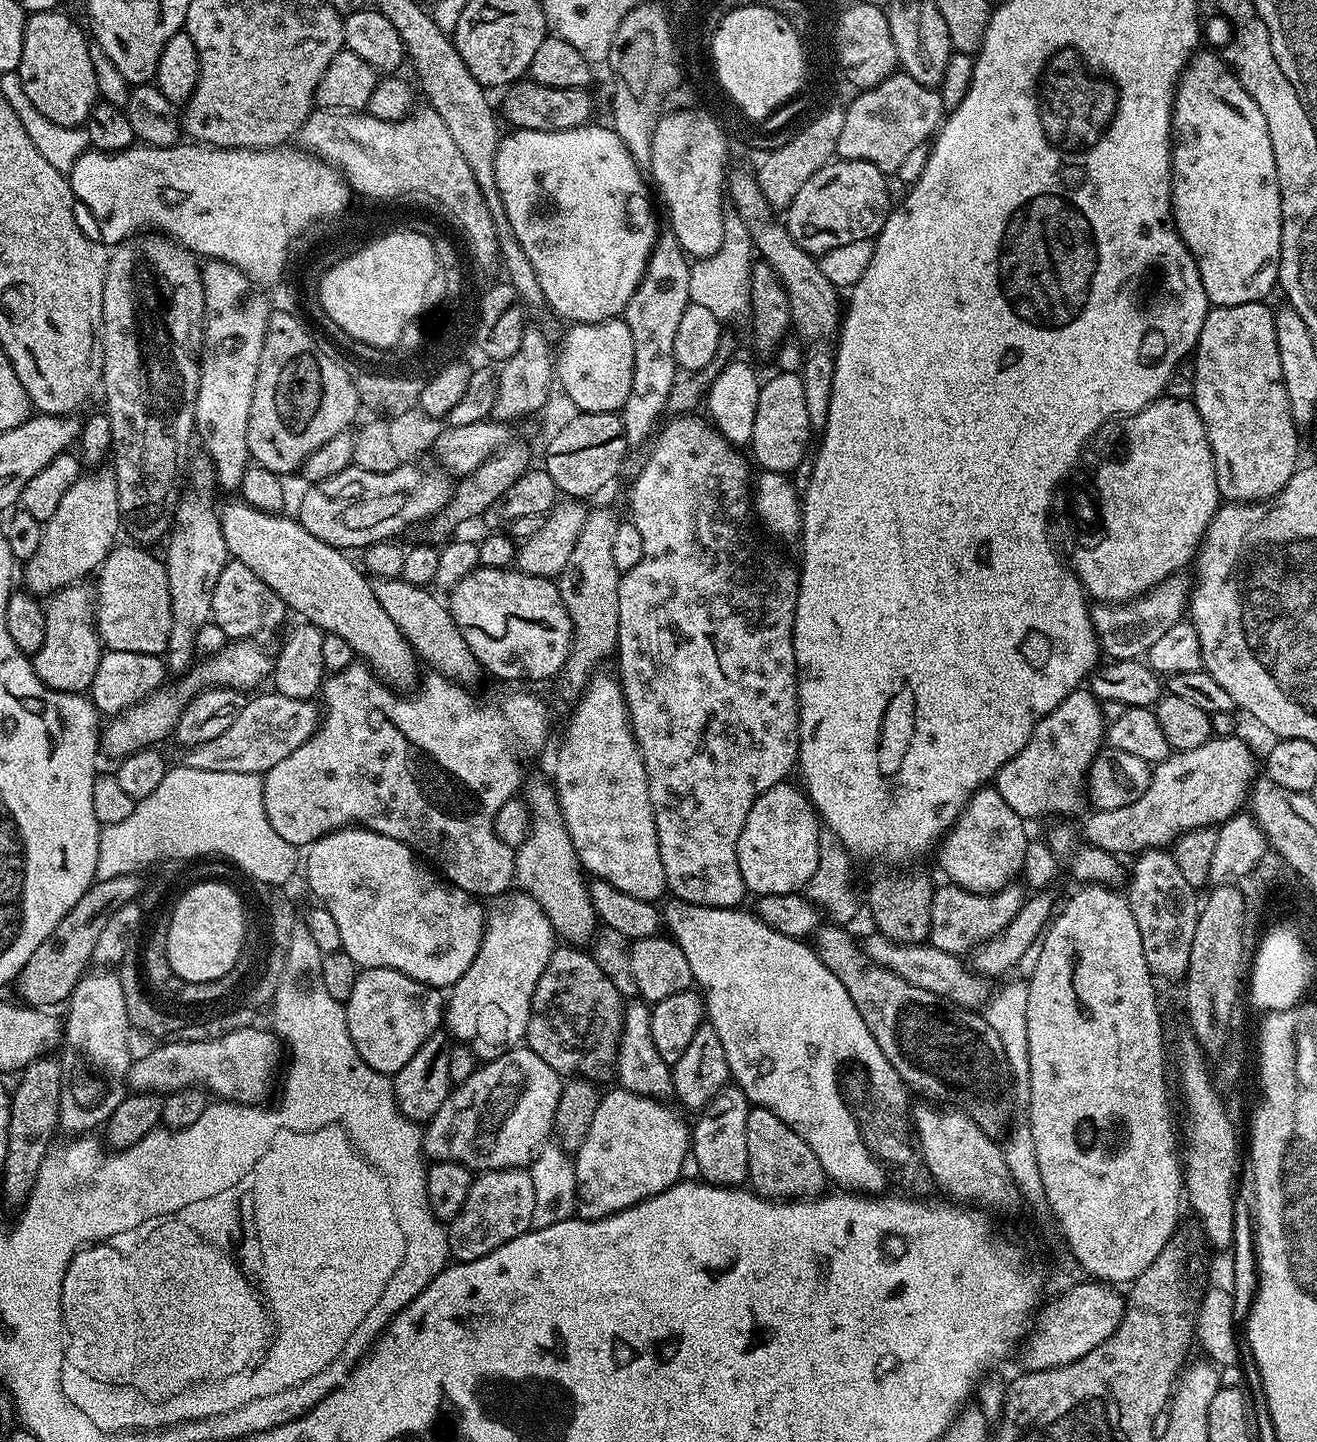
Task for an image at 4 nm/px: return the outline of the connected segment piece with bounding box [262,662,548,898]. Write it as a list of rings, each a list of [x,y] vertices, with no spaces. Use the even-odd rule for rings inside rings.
[[[354,662],[346,670],[331,673],[322,685],[324,704],[322,703],[322,719],[319,728],[304,745],[298,750],[294,750],[294,754],[290,754],[290,758],[282,758],[282,762],[278,762],[278,766],[263,773],[266,818],[269,819],[270,826],[274,828],[280,838],[297,846],[310,846],[315,840],[320,840],[331,832],[337,832],[339,828],[349,826],[368,828],[371,832],[377,832],[386,838],[394,838],[398,842],[402,842],[413,852],[423,857],[425,861],[433,860],[433,862],[428,862],[439,869],[443,879],[454,887],[470,893],[471,896],[495,898],[505,895],[514,884],[516,858],[513,849],[507,848],[496,837],[492,823],[498,810],[502,810],[504,803],[513,799],[525,783],[523,760],[527,756],[534,755],[548,740],[548,708],[538,697],[531,696],[528,692],[512,692],[509,696],[502,697],[501,700],[492,700],[489,704],[479,704],[468,693],[471,691],[465,685],[456,684],[438,672],[429,671],[427,675],[425,680],[423,677],[419,681],[418,687],[411,694],[397,694],[384,681],[377,678],[371,668],[363,662]]]

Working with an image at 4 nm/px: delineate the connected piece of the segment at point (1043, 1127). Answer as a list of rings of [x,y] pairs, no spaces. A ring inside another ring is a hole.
[[[1090,884],[1079,889],[1081,892],[1076,892],[1064,904],[1064,909],[1055,913],[1054,919],[1048,924],[1046,931],[1043,933],[1042,939],[1042,954],[1039,955],[1038,966],[1035,967],[1034,974],[1026,980],[1028,986],[1028,997],[1026,998],[1026,1042],[1030,1042],[1030,1074],[1028,1075],[1028,1083],[1026,1091],[1028,1091],[1028,1117],[1026,1123],[1030,1134],[1034,1138],[1034,1154],[1038,1154],[1038,1170],[1042,1174],[1042,1186],[1046,1190],[1046,1198],[1048,1199],[1049,1213],[1060,1223],[1059,1235],[1068,1243],[1068,1249],[1074,1254],[1077,1265],[1081,1269],[1085,1268],[1089,1272],[1091,1279],[1096,1282],[1107,1282],[1112,1286],[1131,1285],[1142,1274],[1142,1270],[1146,1270],[1146,1266],[1150,1266],[1150,1262],[1154,1262],[1154,1258],[1158,1258],[1158,1254],[1162,1254],[1162,1250],[1168,1245],[1169,1240],[1176,1235],[1178,1225],[1176,1219],[1180,1216],[1180,1200],[1182,1204],[1182,1156],[1178,1151],[1176,1153],[1176,1136],[1178,1140],[1178,1132],[1172,1129],[1172,1108],[1168,1105],[1168,1080],[1164,1077],[1164,1028],[1160,1025],[1160,1008],[1156,1005],[1156,988],[1154,977],[1150,969],[1146,966],[1146,958],[1142,954],[1142,938],[1138,934],[1138,922],[1134,922],[1134,914],[1128,905],[1127,895],[1118,893],[1111,887],[1103,884]]]

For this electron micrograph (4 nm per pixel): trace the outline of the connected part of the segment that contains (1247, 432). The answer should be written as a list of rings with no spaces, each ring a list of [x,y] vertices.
[[[1257,302],[1255,304],[1226,306],[1225,308],[1213,307],[1208,313],[1206,322],[1202,322],[1200,337],[1194,349],[1196,381],[1194,382],[1192,396],[1198,414],[1206,426],[1206,434],[1212,447],[1218,490],[1225,501],[1238,504],[1255,504],[1272,499],[1273,496],[1276,496],[1284,489],[1286,482],[1290,482],[1290,478],[1295,474],[1298,467],[1298,461],[1296,461],[1296,433],[1298,433],[1298,427],[1292,420],[1291,406],[1287,400],[1286,386],[1282,378],[1282,362],[1278,358],[1278,338],[1274,334],[1274,312],[1271,307],[1268,309],[1266,305],[1267,303]]]

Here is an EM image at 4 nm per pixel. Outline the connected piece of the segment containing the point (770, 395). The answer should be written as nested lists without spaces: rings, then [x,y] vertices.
[[[777,371],[776,376],[765,379],[760,385],[758,394],[758,410],[754,414],[754,430],[750,441],[750,456],[761,465],[763,471],[777,474],[792,474],[792,471],[804,460],[808,452],[808,439],[814,436],[814,430],[810,426],[810,414],[806,414],[806,397],[801,377],[795,372]]]

